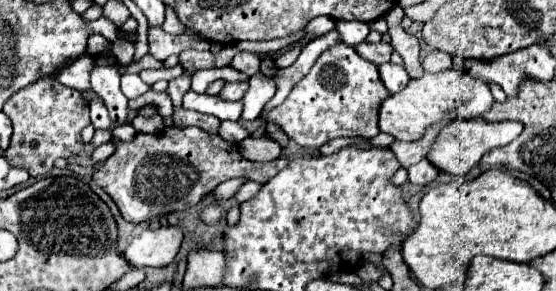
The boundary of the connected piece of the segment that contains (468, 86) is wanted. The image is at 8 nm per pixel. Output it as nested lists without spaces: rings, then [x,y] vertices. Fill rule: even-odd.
[[[454,68],[438,72],[438,74],[424,74],[422,78],[410,80],[408,86],[392,94],[384,100],[380,108],[380,130],[394,136],[402,142],[420,140],[428,126],[440,120],[470,120],[482,118],[494,104],[490,88],[486,82],[472,78],[470,74],[456,72]]]

